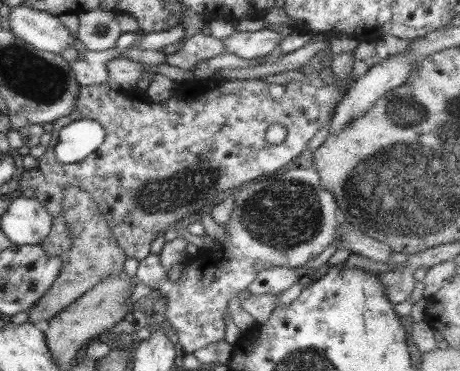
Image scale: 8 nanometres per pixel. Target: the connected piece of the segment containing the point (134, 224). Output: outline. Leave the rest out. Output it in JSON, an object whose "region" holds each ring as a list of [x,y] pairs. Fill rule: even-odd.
{"region":[[[323,55],[312,56],[301,68],[306,81],[296,83],[288,81],[282,84],[266,83],[260,79],[234,79],[216,83],[216,93],[190,91],[185,95],[184,101],[174,96],[166,101],[152,103],[130,100],[123,92],[111,89],[106,82],[98,85],[80,86],[76,105],[72,112],[62,116],[49,125],[51,139],[45,148],[44,155],[36,159],[36,166],[22,171],[17,179],[17,189],[34,189],[33,198],[46,210],[51,217],[51,226],[48,235],[39,243],[39,248],[49,256],[62,256],[71,246],[67,227],[61,220],[61,193],[66,186],[84,190],[96,204],[101,218],[107,223],[108,229],[115,239],[117,246],[126,258],[143,260],[149,254],[152,240],[158,233],[165,232],[174,224],[191,214],[200,214],[206,211],[228,190],[240,188],[252,183],[264,174],[278,172],[284,164],[292,162],[296,156],[306,148],[306,142],[316,134],[316,131],[328,124],[333,116],[334,109],[340,102],[341,91],[346,84],[353,82],[354,78],[340,80],[335,75],[331,85],[324,84],[320,73],[324,68],[321,64]],[[87,118],[98,122],[105,130],[102,144],[84,160],[72,164],[58,162],[54,156],[54,145],[62,127],[70,122]],[[280,123],[286,129],[286,138],[280,144],[268,144],[264,133],[270,125]]]}

